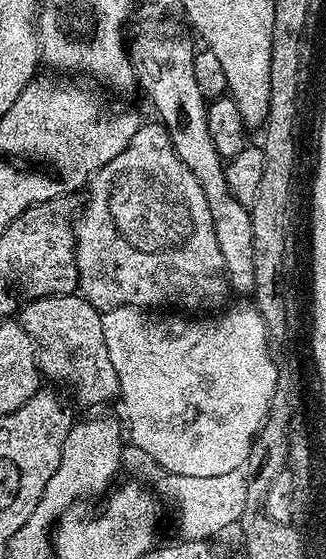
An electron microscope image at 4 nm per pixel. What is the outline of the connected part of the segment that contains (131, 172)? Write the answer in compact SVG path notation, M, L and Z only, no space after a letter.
M159 122L141 123L140 129L134 134L134 138L106 166L102 166L86 185L88 201L84 204L84 213L79 213L74 224L76 234L76 269L80 275L78 285L79 295L90 301L95 308L107 310L118 306L134 306L145 310L159 309L159 304L169 304L169 309L183 310L188 314L208 314L213 310L220 310L225 307L224 299L230 296L230 285L228 283L228 271L224 269L222 250L218 250L218 238L214 234L214 222L210 218L210 206L206 202L206 194L202 194L202 186L198 186L198 178L194 178L191 170L181 162L174 146L168 137L168 131Z

